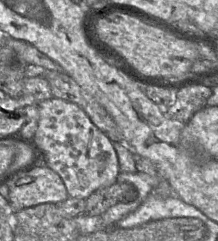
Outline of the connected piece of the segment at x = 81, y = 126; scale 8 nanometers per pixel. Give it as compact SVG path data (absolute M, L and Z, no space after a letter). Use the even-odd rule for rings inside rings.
M53 97L38 103L39 121L34 136L46 156L46 166L62 179L70 197L87 199L96 190L114 184L120 167L113 142L75 103Z

